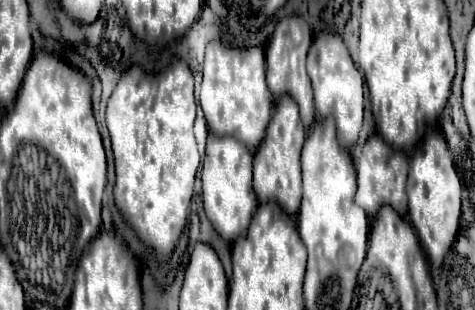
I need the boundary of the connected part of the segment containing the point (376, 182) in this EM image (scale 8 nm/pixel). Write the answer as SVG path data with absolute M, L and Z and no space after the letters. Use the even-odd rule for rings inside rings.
M372 135L364 147L362 155L356 159L356 173L358 173L358 205L366 211L368 217L376 217L380 211L380 205L390 205L396 209L396 213L404 215L408 211L408 199L406 199L406 177L410 163L406 163L406 157L400 151L394 151L390 145L386 145L378 135Z

